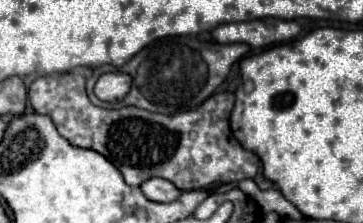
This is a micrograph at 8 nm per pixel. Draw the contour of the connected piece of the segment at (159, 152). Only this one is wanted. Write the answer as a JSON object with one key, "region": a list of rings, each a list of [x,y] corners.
{"region":[[[66,72],[66,74],[36,78],[32,86],[28,88],[28,98],[36,114],[46,114],[52,118],[62,138],[66,138],[70,144],[78,148],[92,148],[100,152],[122,172],[126,184],[130,186],[140,186],[144,180],[152,176],[160,176],[160,178],[170,180],[182,192],[198,190],[198,188],[210,188],[214,184],[236,184],[244,178],[254,178],[260,166],[260,158],[254,152],[244,150],[230,128],[230,112],[236,100],[232,92],[214,94],[206,102],[202,102],[198,108],[190,112],[180,112],[174,116],[152,114],[152,112],[146,112],[134,106],[124,106],[118,110],[104,110],[104,108],[90,104],[86,88],[84,88],[84,76],[78,72]]]}

